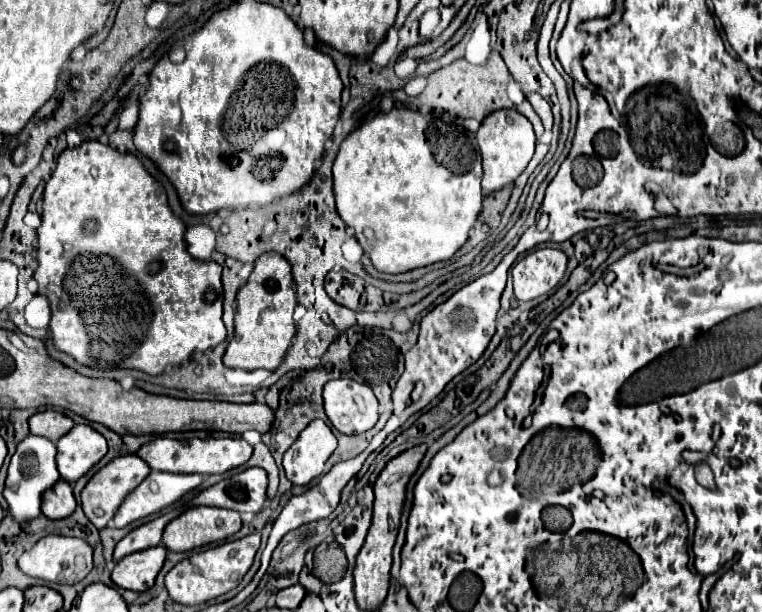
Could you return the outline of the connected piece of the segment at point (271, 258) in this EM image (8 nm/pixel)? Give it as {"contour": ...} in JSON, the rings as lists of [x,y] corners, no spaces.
{"contour":[[[269,252],[255,260],[255,268],[237,296],[235,338],[229,342],[223,354],[223,364],[227,368],[241,368],[241,370],[263,368],[273,372],[281,364],[295,336],[293,310],[297,306],[297,298],[293,296],[295,292],[291,282],[293,282],[291,266],[283,256]]]}

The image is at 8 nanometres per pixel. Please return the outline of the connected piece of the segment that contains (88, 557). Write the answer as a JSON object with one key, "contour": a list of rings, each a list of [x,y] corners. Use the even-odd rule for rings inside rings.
{"contour":[[[47,536],[41,538],[31,550],[23,552],[19,558],[19,568],[23,574],[41,578],[47,582],[57,582],[57,584],[77,584],[81,582],[93,568],[93,548],[81,540],[81,538],[71,538],[71,536]]]}

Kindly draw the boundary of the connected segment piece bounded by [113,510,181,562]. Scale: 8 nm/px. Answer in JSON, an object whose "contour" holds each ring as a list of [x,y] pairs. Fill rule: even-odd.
{"contour":[[[171,510],[135,530],[131,530],[117,546],[115,546],[115,554],[113,554],[113,560],[121,560],[123,556],[127,554],[133,554],[133,552],[139,552],[139,550],[147,550],[147,548],[153,548],[161,542],[161,534],[165,530],[165,526],[177,518],[181,514],[181,510]]]}

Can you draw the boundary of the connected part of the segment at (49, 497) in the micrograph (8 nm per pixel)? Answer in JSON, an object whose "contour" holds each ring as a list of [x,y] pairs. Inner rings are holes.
{"contour":[[[59,480],[55,488],[47,490],[43,496],[43,514],[51,520],[63,520],[71,516],[75,512],[75,506],[77,502],[73,496],[73,488],[65,480]]]}

